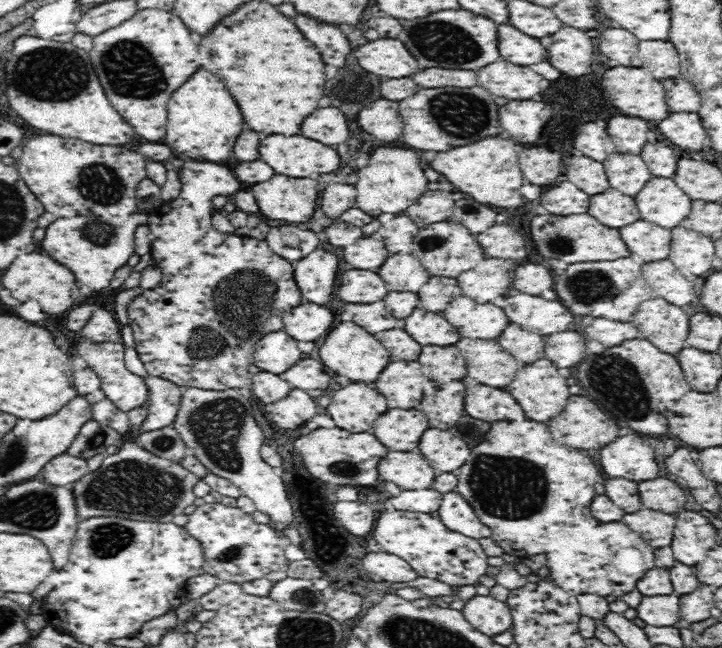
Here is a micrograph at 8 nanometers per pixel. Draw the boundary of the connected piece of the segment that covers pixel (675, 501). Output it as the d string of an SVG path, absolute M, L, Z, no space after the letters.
M666 478L638 482L638 490L640 490L643 508L664 510L666 513L675 514L692 504L690 498L686 496L688 494L686 490L682 490L677 482Z

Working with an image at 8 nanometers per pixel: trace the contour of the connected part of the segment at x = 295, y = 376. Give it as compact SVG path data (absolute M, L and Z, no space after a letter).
M312 358L300 360L279 377L288 382L290 388L300 390L324 390L330 384L330 374L324 372L324 364Z

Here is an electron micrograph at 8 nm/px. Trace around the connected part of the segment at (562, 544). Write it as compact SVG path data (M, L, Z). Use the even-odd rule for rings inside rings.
M590 518L590 520L582 521L578 526L568 526L568 528L564 528L560 534L558 534L558 546L550 552L550 557L546 557L546 567L548 567L549 574L546 576L548 583L552 583L552 585L556 585L560 587L562 590L566 591L568 594L577 597L581 594L595 594L598 596L617 596L620 598L624 596L624 594L628 594L628 592L632 592L637 588L637 580L640 580L651 568L656 567L655 563L655 549L650 546L637 532L634 532L631 528L628 528L627 524L624 524L622 520L610 521L610 522L602 522L597 518Z

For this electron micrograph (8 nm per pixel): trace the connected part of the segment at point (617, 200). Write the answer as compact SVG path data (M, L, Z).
M608 188L606 192L592 196L589 206L590 208L588 208L588 214L600 220L602 224L609 226L610 228L622 228L627 224L632 224L633 222L641 219L634 197L626 196L624 193L621 193L615 188Z

